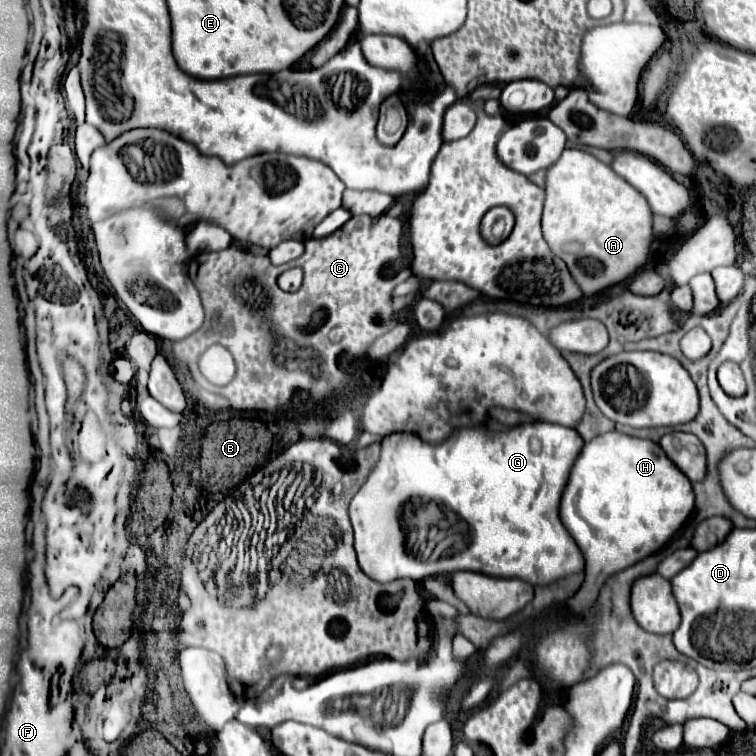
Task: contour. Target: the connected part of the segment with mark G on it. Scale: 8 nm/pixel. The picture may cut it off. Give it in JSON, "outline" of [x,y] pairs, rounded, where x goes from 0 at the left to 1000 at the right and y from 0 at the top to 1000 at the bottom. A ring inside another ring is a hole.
{"outline":[[[696,560],[669,570],[651,570],[643,562],[608,565],[577,589],[563,586],[545,573],[513,575],[505,581],[505,602],[500,612],[463,663],[463,689],[471,713],[468,724],[479,755],[489,766],[508,771],[508,758],[537,758],[537,763],[558,769],[571,761],[619,753],[653,763],[685,763],[704,774],[725,774],[741,763],[765,758],[772,750],[772,737],[738,684],[738,665],[770,589],[772,583],[759,567],[738,560]],[[545,657],[593,668],[616,689],[624,710],[619,713],[614,708],[608,726],[598,726],[598,734],[593,737],[582,737],[577,742],[550,742],[550,737],[542,737],[537,729],[534,701],[526,687],[532,668]]]}

